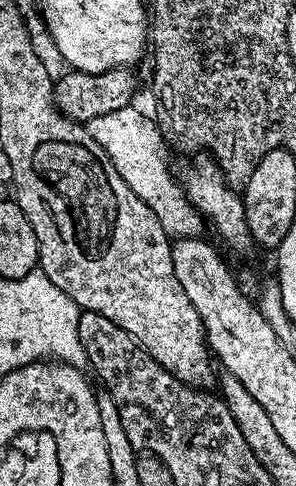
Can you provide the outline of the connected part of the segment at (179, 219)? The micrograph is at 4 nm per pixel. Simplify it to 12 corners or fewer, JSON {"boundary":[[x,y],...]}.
{"boundary":[[129,105],[86,125],[171,239],[206,221],[168,172],[160,128]]}

